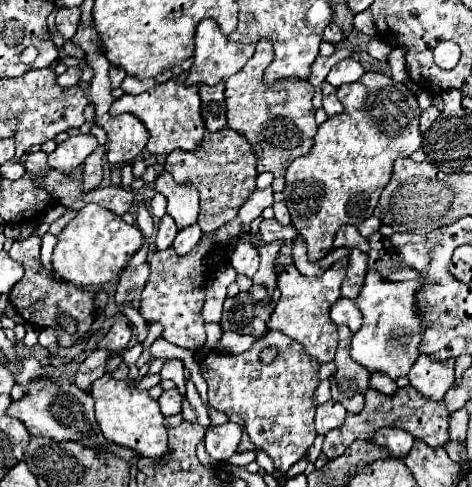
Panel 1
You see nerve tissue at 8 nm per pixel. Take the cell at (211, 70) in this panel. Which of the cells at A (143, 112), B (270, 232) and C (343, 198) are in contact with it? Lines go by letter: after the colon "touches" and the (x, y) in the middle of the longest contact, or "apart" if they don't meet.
A: touches (189, 85)
B: apart
C: apart

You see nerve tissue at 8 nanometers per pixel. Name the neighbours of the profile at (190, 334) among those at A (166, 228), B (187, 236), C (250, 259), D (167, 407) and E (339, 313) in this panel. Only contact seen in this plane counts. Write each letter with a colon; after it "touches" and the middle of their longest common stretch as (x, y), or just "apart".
A: touches (163, 249)
B: touches (189, 251)
C: touches (236, 246)
D: apart
E: apart

